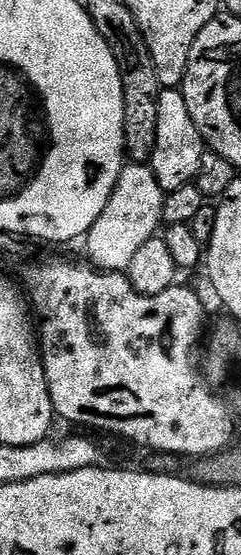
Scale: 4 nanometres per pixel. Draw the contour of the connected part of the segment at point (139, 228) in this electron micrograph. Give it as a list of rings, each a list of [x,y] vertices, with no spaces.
[[[146,163],[123,164],[122,174],[96,223],[88,234],[90,249],[94,255],[105,255],[109,249],[120,249],[118,233],[138,233],[134,235],[152,235],[163,224],[162,208],[166,202],[156,175]]]

